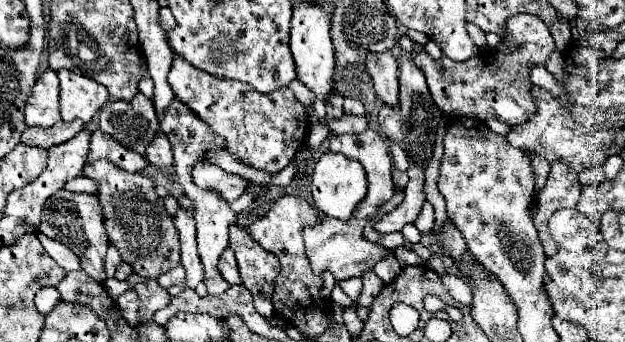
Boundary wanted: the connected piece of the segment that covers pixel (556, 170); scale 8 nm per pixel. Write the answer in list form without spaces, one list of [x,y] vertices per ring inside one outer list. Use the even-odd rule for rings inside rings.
[[[553,161],[551,173],[537,197],[537,207],[533,213],[533,223],[539,231],[539,239],[543,243],[547,257],[557,253],[557,245],[547,229],[547,221],[553,211],[563,207],[575,207],[579,193],[581,193],[581,183],[577,179],[577,171],[567,167],[563,161]]]

